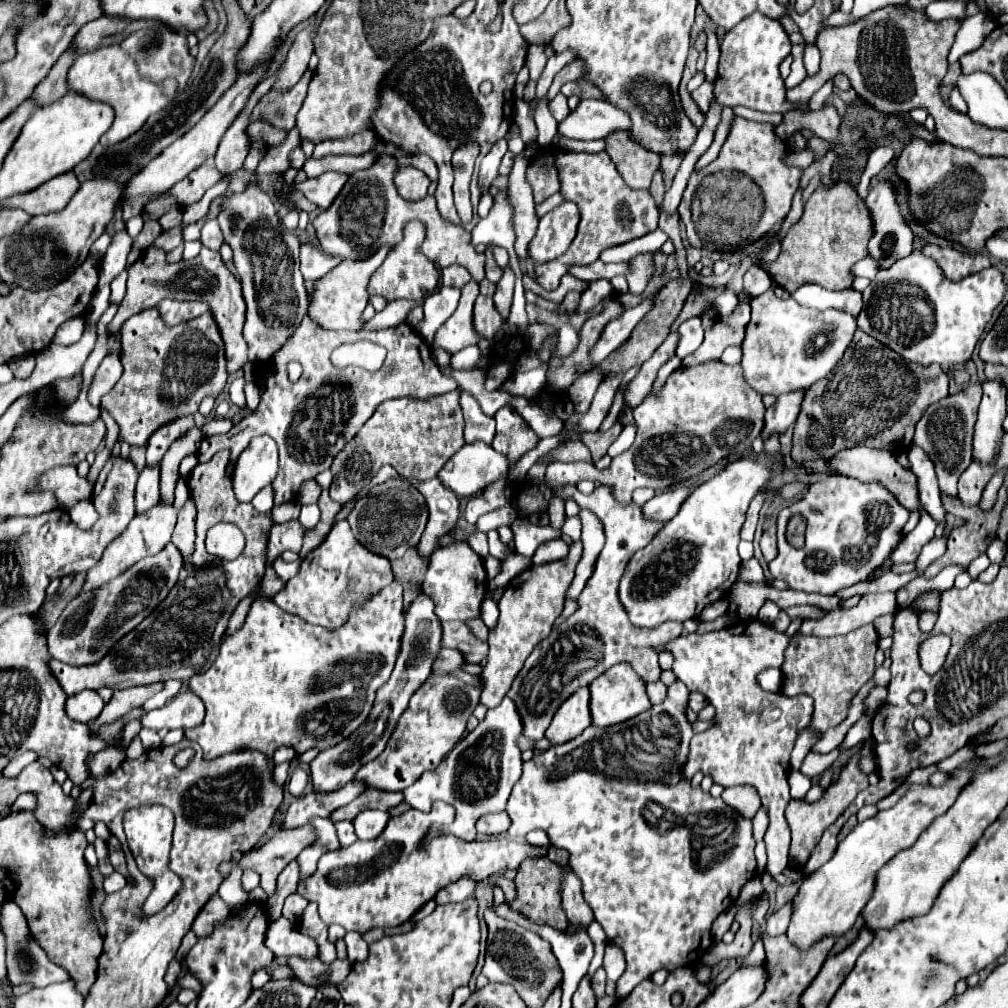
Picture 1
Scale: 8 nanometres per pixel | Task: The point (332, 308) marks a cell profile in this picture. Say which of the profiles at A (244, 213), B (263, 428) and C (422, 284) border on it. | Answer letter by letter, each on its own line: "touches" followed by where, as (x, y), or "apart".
A: touches (308, 302)
B: touches (332, 329)
C: touches (375, 271)

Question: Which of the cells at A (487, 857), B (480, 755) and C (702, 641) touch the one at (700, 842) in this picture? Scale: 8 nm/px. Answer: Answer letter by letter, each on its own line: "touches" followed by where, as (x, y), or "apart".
A: touches (509, 827)
B: touches (513, 785)
C: touches (684, 761)

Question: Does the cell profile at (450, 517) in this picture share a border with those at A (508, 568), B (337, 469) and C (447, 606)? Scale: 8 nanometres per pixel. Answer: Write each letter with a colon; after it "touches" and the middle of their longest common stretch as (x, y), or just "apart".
A: apart
B: touches (421, 479)
C: touches (432, 554)

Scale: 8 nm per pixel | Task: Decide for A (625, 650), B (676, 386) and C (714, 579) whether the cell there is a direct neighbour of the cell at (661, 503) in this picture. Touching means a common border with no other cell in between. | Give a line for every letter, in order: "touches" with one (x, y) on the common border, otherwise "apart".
A: touches (648, 518)
B: touches (669, 487)
C: touches (678, 510)

